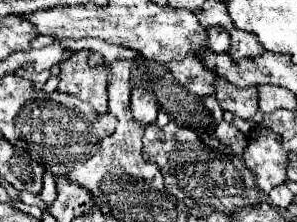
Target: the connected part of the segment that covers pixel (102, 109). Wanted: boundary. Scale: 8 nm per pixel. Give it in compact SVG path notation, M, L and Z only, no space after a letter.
M82 49L72 53L72 57L60 65L58 91L76 95L90 103L98 113L108 113L106 85L110 69L106 65L90 65L90 55L90 49Z

